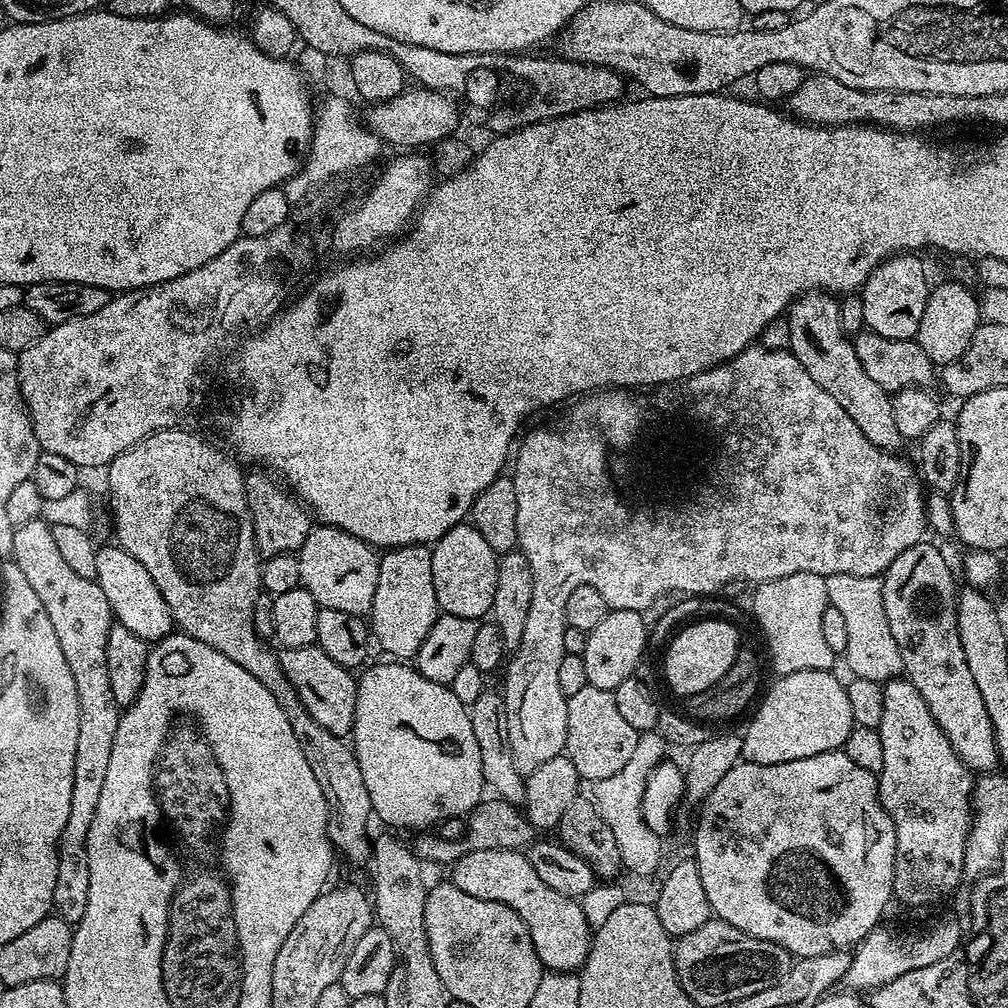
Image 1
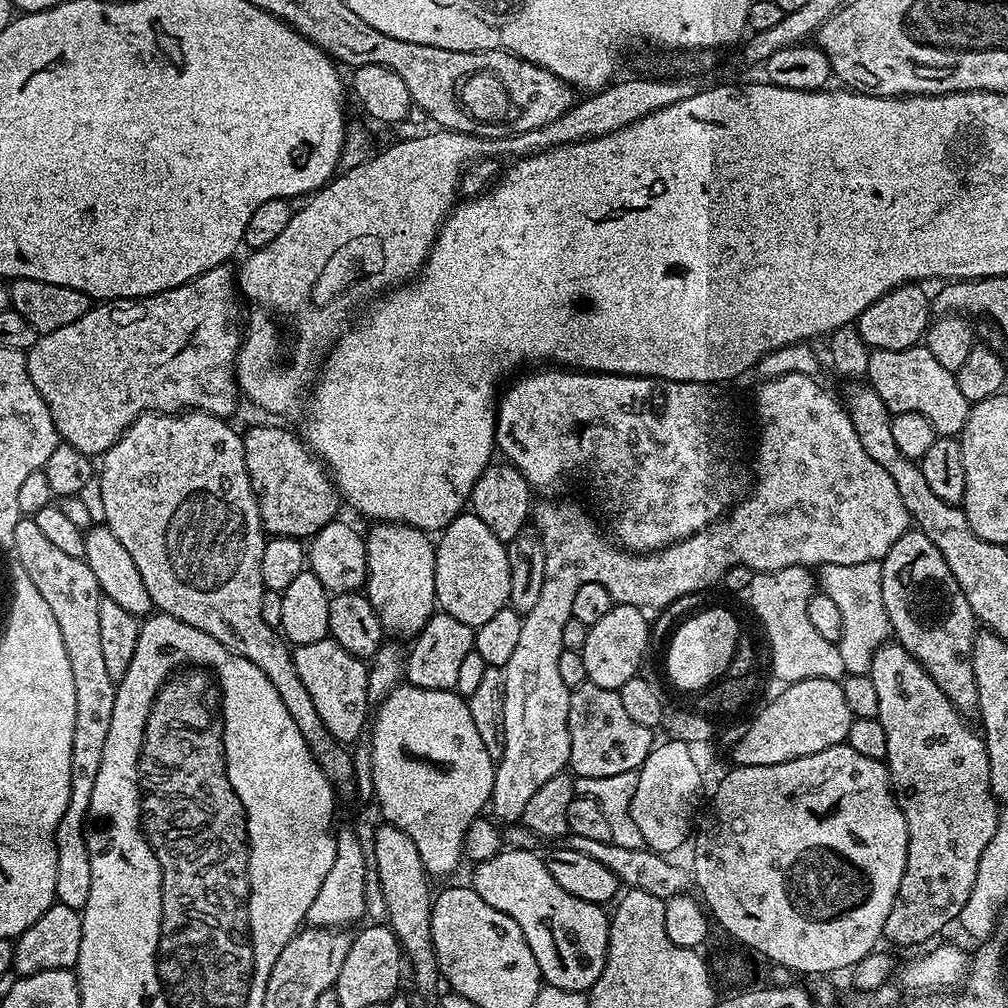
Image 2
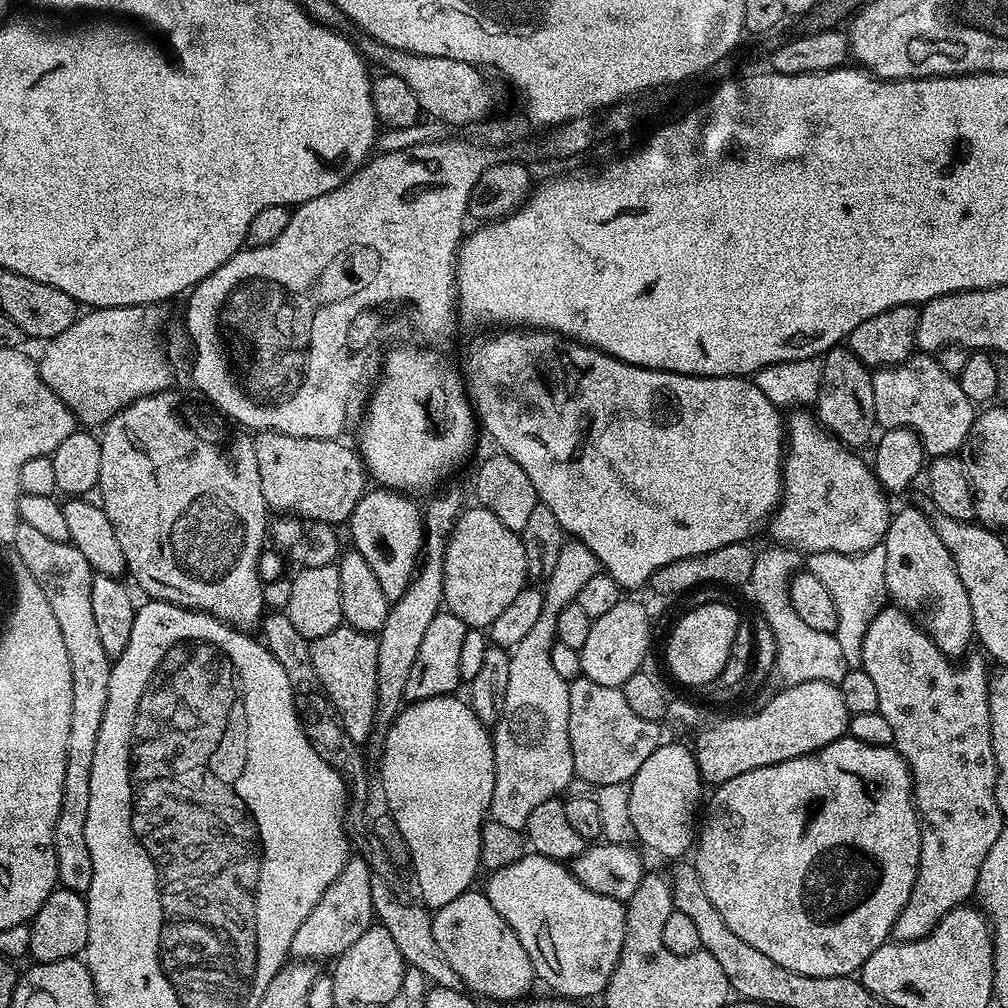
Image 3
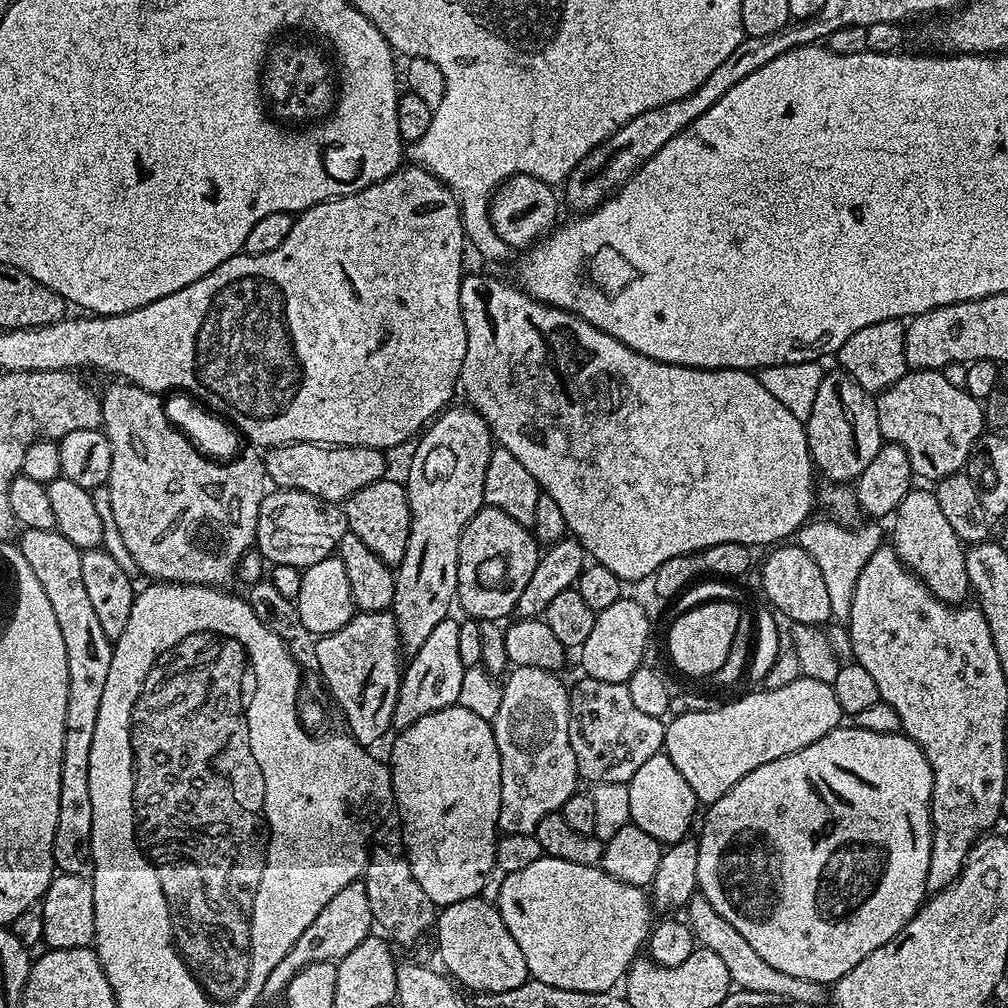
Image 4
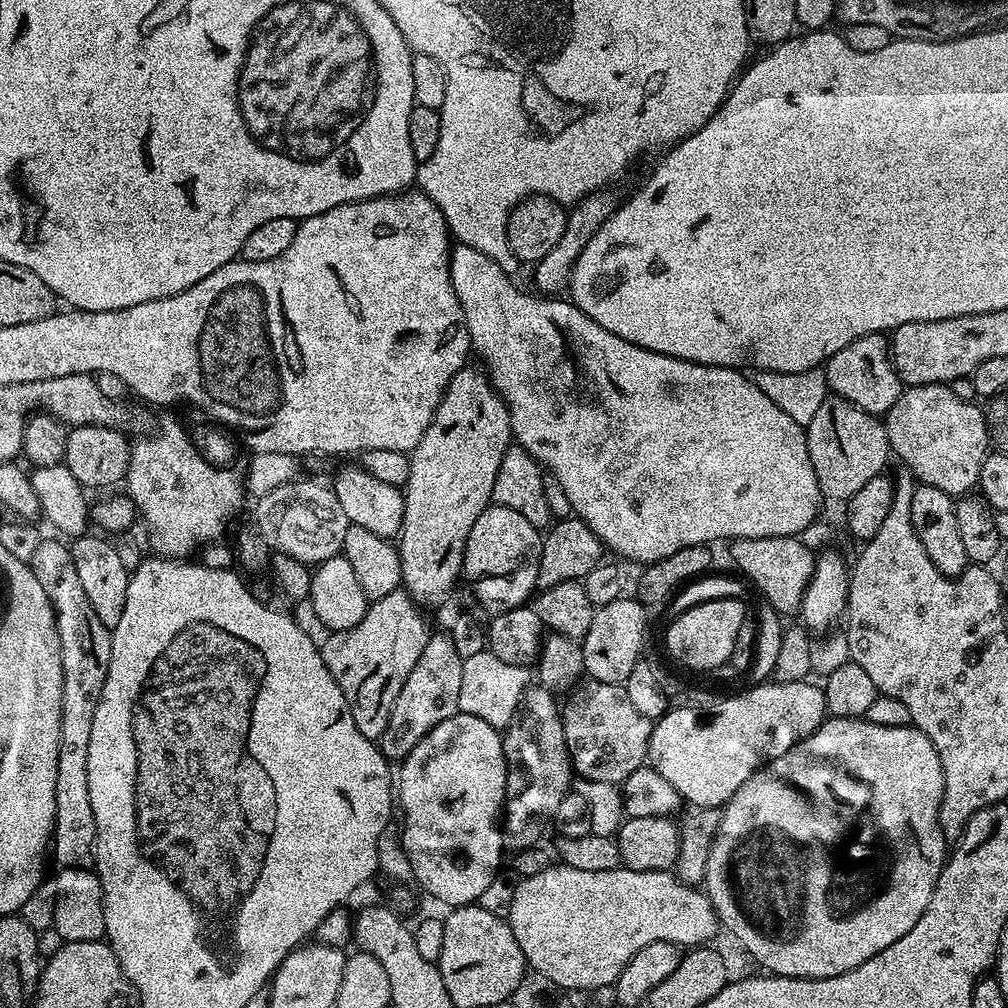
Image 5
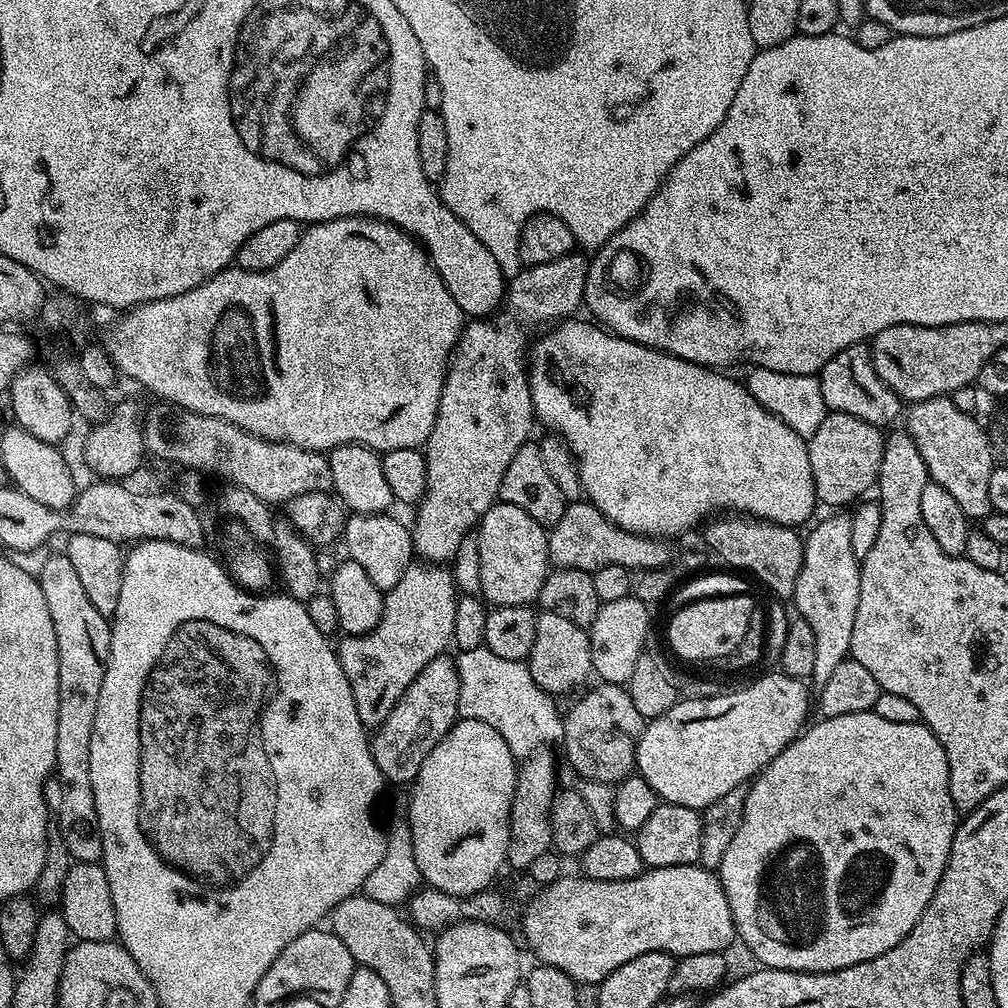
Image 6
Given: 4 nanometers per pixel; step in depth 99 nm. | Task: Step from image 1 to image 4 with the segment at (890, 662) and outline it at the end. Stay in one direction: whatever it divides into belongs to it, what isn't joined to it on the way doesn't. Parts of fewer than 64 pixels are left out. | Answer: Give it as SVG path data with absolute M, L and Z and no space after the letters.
M809 519L797 530L794 540L800 545L810 558L814 558L814 563L818 565L818 571L821 572L823 580L826 582L826 591L830 597L830 610L833 617L840 622L847 621L850 614L850 604L854 602L854 588L858 586L858 576L862 574L862 568L874 554L885 543L886 532L879 528L879 523L864 522L861 528L847 528L847 523L836 522L834 524L828 520Z

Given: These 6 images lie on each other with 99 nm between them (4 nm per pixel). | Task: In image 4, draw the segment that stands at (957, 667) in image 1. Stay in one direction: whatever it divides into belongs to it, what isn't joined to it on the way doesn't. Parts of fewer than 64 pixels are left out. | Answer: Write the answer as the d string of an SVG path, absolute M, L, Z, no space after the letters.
M924 486L913 487L911 492L898 502L896 511L891 517L890 544L895 548L898 558L920 579L944 604L960 606L969 599L970 589L966 574L965 545L954 534L949 520L938 507L935 491L928 492Z

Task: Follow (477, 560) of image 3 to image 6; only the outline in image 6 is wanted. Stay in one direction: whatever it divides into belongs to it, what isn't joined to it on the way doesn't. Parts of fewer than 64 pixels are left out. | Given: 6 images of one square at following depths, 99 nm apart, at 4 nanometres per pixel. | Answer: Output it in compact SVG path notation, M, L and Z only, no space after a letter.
M497 502L490 510L486 510L474 535L476 541L480 543L478 562L482 562L480 591L483 599L492 606L518 606L519 604L528 606L539 601L540 591L550 571L548 532L544 527L538 522L534 522L534 518L530 518L530 514L526 514L526 510L518 510L518 506Z

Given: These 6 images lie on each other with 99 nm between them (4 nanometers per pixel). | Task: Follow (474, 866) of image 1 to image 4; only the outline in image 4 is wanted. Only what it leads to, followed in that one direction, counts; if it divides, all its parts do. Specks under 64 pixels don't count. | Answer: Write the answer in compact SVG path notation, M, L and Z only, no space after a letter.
M546 855L540 856L538 862L525 866L523 870L514 870L507 873L503 879L504 881L500 884L500 893L494 897L494 903L500 910L502 922L506 922L506 930L510 930L511 936L514 937L514 942L518 942L518 950L522 950L522 954L526 958L528 975L531 979L538 982L546 982L546 986L558 986L558 990L611 992L628 975L628 968L632 965L633 960L641 955L654 923L654 917L652 917L654 905L645 889L638 886L630 886L626 882L618 882L618 878L610 878L610 874L606 874L603 868L595 864L582 866L578 862L566 862L562 858Z

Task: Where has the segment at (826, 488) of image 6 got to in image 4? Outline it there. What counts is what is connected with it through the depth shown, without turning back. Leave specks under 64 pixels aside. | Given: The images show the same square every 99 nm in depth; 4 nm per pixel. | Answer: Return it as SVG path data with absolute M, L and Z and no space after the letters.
M825 371L815 395L814 408L806 421L808 449L812 463L832 482L855 482L878 454L882 437L878 430L878 410L873 393L862 390L850 374Z

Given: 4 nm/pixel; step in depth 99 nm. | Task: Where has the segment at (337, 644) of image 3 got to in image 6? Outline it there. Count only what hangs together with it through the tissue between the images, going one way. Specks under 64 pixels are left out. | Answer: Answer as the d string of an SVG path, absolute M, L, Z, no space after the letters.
M413 562L409 564L406 574L398 578L398 586L384 593L384 613L376 628L361 636L345 635L344 641L338 644L340 665L350 682L350 690L354 694L354 706L358 706L358 718L369 730L379 728L382 722L394 710L398 698L414 682L414 678L430 662L438 656L445 655L446 649L452 644L454 630L454 610L458 593L452 580L452 573L444 564L431 562Z

